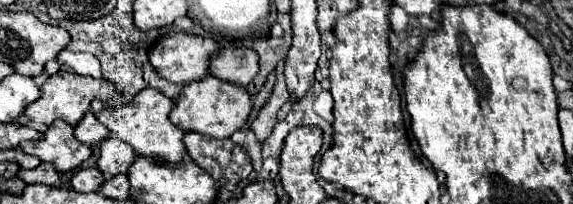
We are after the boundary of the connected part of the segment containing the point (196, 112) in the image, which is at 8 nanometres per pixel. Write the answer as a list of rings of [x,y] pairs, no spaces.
[[[208,75],[202,81],[192,81],[182,87],[176,107],[170,113],[170,121],[184,131],[202,133],[214,139],[226,139],[234,131],[246,125],[250,111],[252,111],[252,99],[244,87],[228,81],[218,81],[216,77]]]

